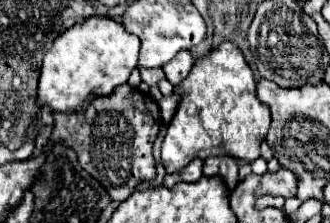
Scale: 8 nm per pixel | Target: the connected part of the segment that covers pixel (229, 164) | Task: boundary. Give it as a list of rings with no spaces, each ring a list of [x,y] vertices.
[[[218,155],[204,159],[204,175],[220,175],[224,177],[228,189],[234,189],[234,183],[238,183],[238,165],[236,159],[230,155]]]

